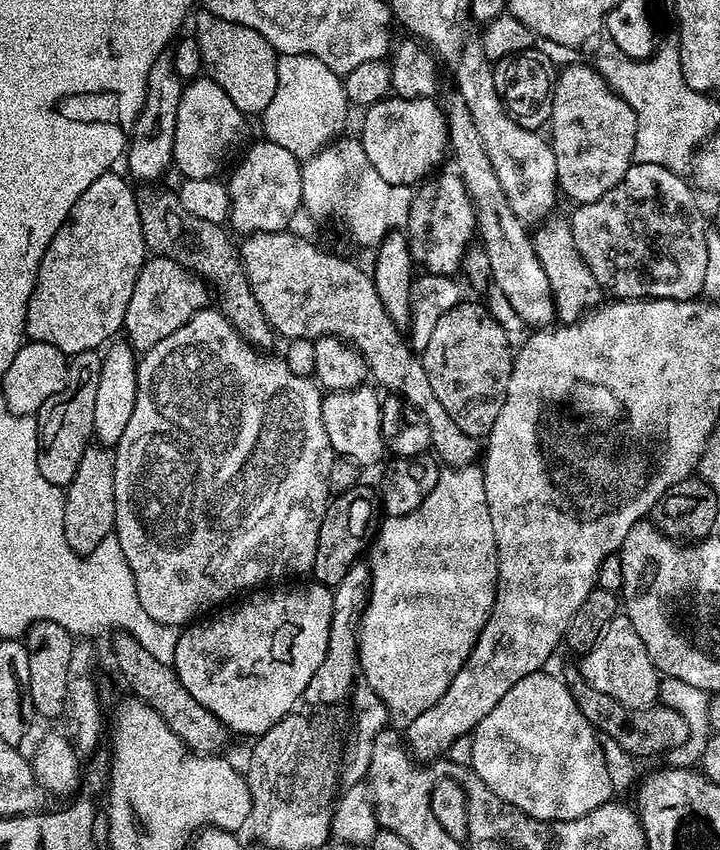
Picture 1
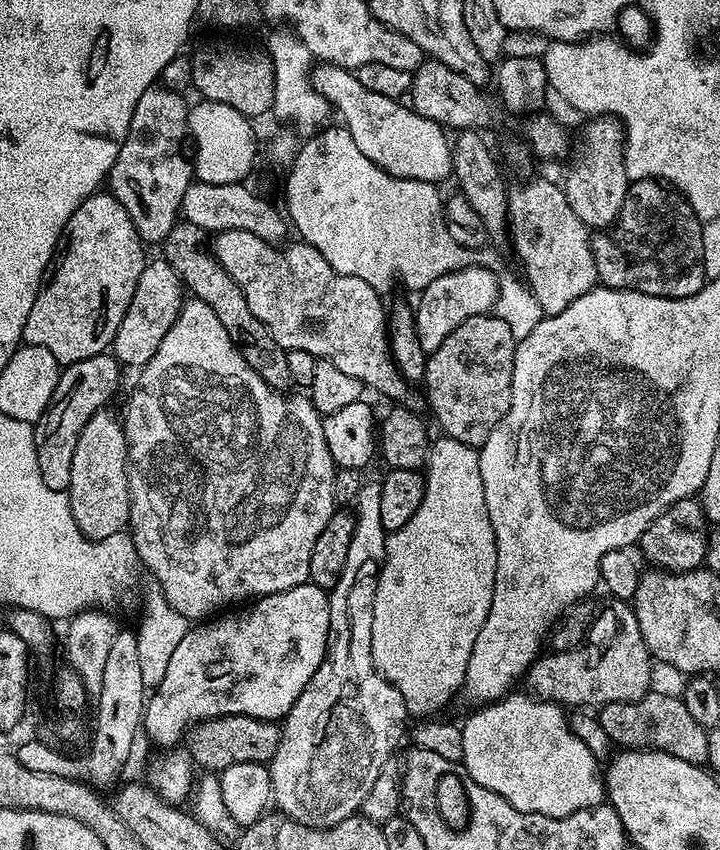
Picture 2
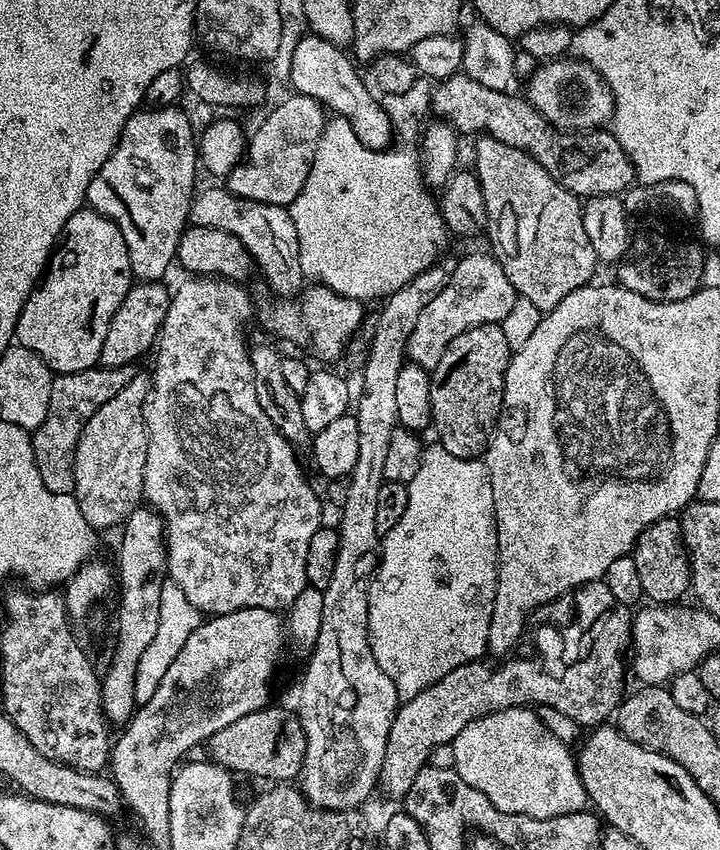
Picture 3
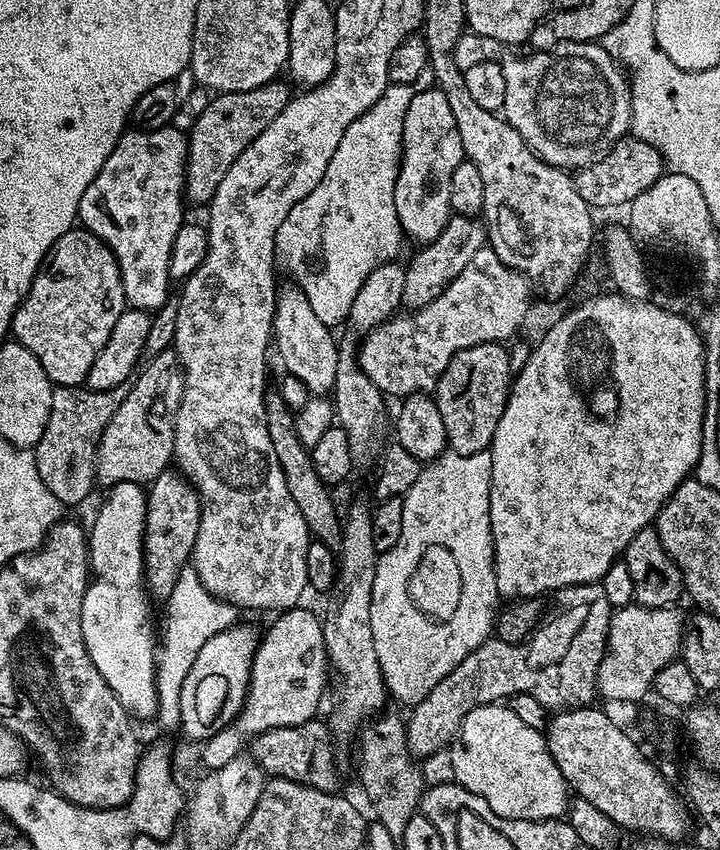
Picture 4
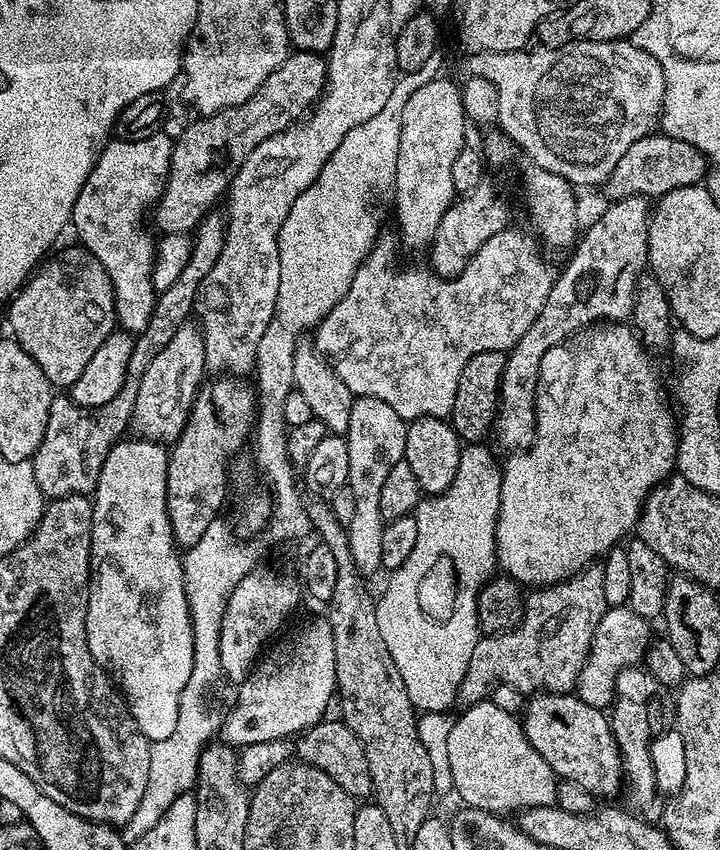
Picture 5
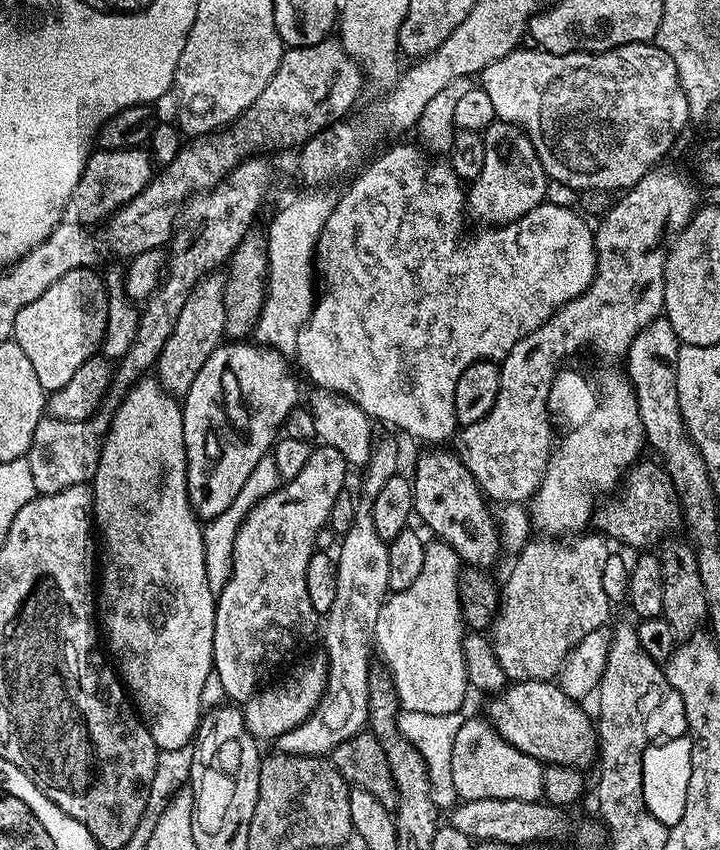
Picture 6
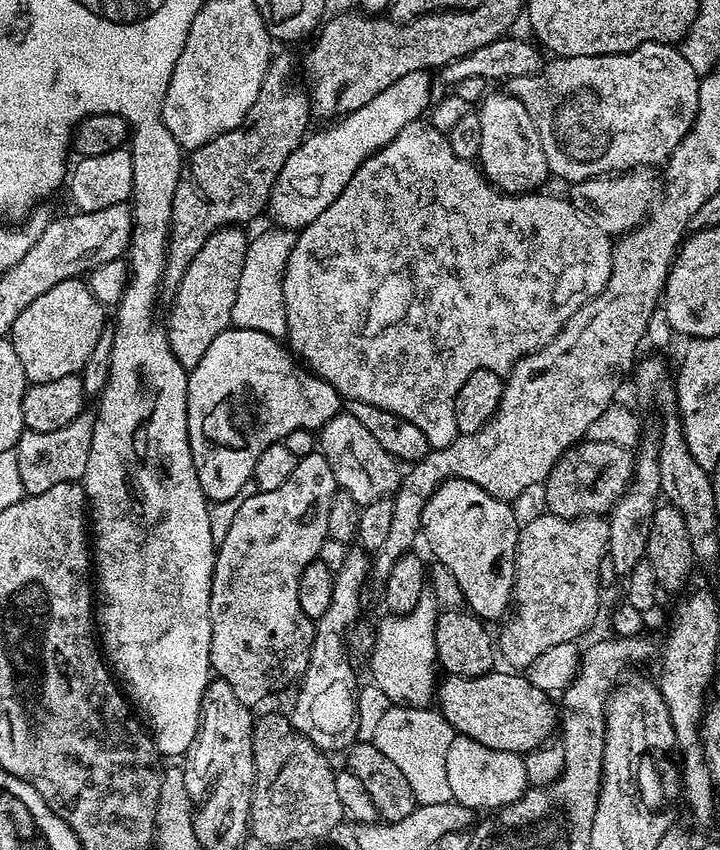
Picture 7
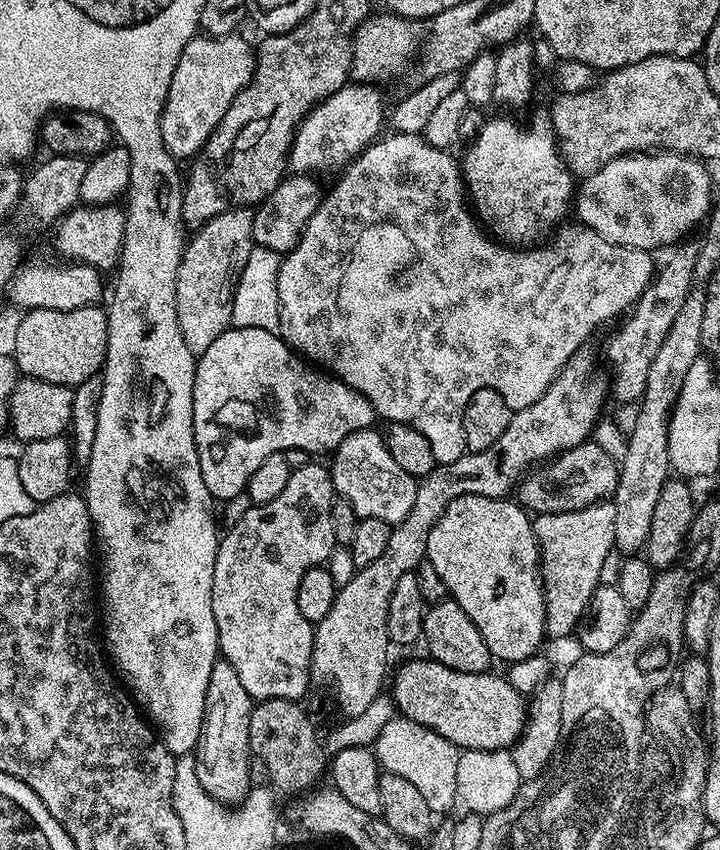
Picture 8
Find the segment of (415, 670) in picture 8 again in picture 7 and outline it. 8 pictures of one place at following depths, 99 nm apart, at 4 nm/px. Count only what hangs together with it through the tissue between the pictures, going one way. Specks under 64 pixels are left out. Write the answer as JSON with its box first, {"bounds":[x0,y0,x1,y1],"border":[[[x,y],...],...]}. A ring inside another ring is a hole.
{"bounds":[438,671,558,754],"border":[[[500,671],[469,680],[445,675],[438,684],[438,711],[459,735],[482,742],[490,750],[527,754],[553,739],[552,731],[558,728],[558,708],[552,705],[553,697],[532,685],[527,675]]]}

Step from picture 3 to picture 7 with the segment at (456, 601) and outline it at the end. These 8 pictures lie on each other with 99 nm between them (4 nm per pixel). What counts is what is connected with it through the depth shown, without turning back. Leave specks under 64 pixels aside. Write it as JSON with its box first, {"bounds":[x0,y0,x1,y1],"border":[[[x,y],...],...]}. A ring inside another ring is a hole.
{"bounds":[371,594,438,708],"border":[[[426,594],[405,616],[389,615],[376,632],[376,645],[372,648],[371,683],[392,700],[393,705],[405,708],[426,708],[433,703],[438,692],[438,657],[436,655],[436,621],[438,605],[435,595]]]}

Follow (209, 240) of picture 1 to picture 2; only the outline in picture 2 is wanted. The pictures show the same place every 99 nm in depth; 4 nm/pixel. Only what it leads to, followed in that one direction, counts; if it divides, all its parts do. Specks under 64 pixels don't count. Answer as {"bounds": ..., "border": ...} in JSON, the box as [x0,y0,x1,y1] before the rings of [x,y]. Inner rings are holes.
{"bounds":[162,220,292,391],"border":[[[182,220],[172,227],[170,234],[162,245],[162,256],[172,269],[179,275],[185,289],[206,305],[218,317],[218,322],[225,327],[243,360],[263,381],[276,391],[287,391],[292,385],[288,370],[287,351],[278,346],[266,326],[254,318],[245,295],[238,289],[237,283],[226,273],[216,257],[211,255],[208,245],[208,234],[204,228]]]}

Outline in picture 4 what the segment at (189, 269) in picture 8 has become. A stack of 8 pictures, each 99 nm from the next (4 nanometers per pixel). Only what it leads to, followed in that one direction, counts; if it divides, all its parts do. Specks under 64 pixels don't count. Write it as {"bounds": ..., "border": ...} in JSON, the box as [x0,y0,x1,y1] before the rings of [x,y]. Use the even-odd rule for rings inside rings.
{"bounds":[97,350,184,486],"border":[[[172,350],[151,357],[147,363],[135,373],[130,394],[126,394],[122,406],[114,410],[114,418],[110,418],[98,442],[97,485],[134,482],[147,486],[173,463],[172,443],[176,412],[180,409],[180,395],[184,392],[184,369],[180,367],[180,359]]]}

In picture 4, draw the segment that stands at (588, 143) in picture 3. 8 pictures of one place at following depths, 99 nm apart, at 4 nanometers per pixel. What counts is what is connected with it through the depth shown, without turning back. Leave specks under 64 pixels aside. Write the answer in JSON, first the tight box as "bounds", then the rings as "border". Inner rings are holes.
{"bounds":[574,134,666,210],"border":[[[631,134],[619,140],[610,152],[607,152],[600,160],[592,164],[587,164],[584,168],[575,173],[574,179],[578,194],[588,203],[589,208],[599,210],[599,208],[620,208],[631,204],[642,190],[647,190],[649,186],[654,186],[658,178],[666,171],[663,156],[650,142],[639,140]]]}

